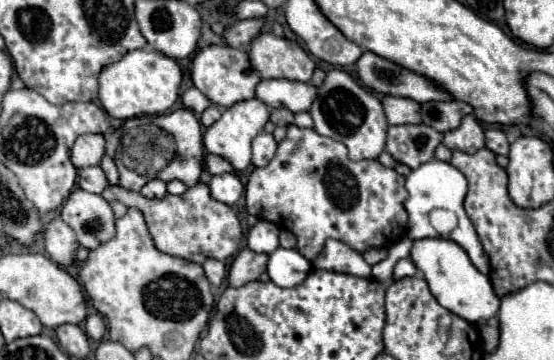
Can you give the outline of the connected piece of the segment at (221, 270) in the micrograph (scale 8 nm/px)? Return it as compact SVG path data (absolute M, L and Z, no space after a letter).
M207 259L207 261L203 263L203 269L205 269L207 279L209 279L211 285L215 285L215 287L219 287L219 285L223 283L225 275L227 275L225 263L221 263L221 261L217 261L217 259Z

